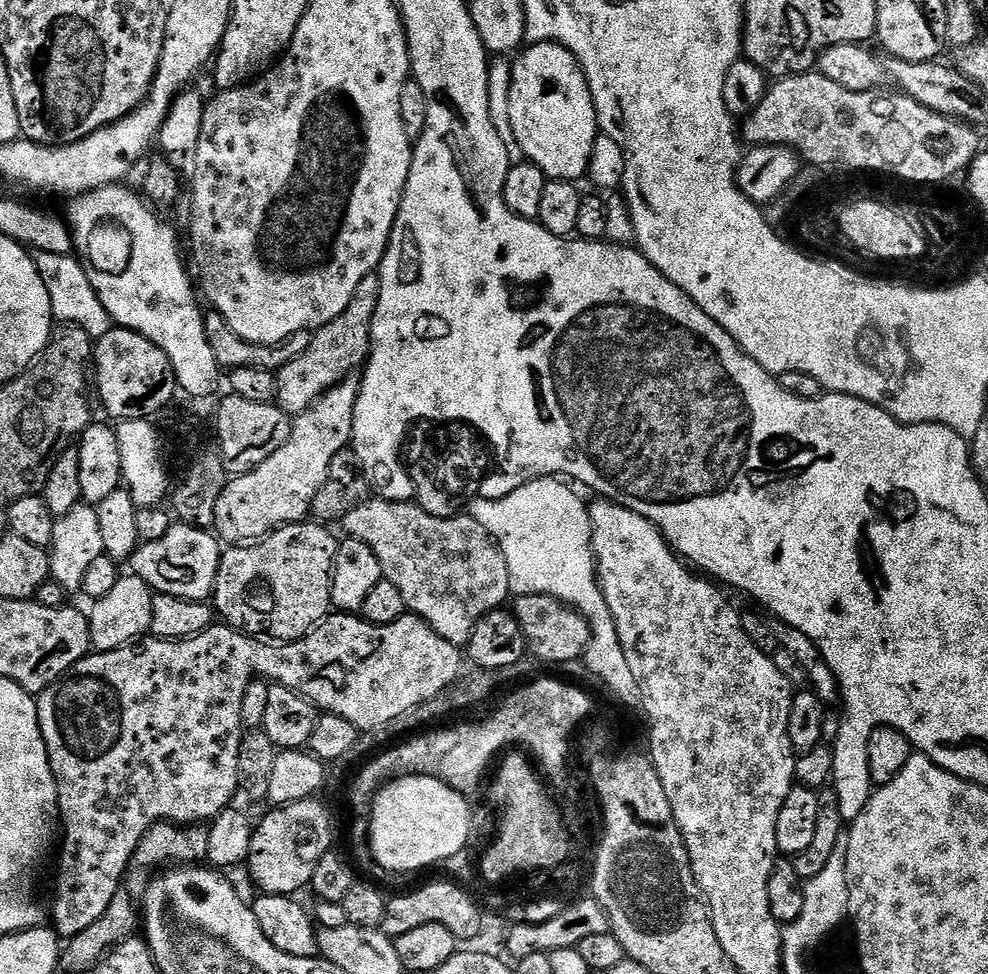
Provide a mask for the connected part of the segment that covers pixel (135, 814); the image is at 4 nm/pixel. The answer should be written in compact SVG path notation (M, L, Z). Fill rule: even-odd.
M332 614L329 615L327 620L322 621L321 624L316 625L307 636L302 637L300 640L290 640L287 642L265 642L263 639L247 635L242 632L237 632L235 628L227 626L213 626L206 629L205 632L200 632L196 636L191 636L189 640L160 640L154 635L147 635L133 643L127 644L124 648L119 648L113 652L97 652L93 651L91 654L84 657L74 665L66 675L61 676L55 684L48 687L45 692L39 693L36 700L36 709L38 710L38 718L40 719L40 729L42 730L42 738L46 742L46 750L48 751L48 761L52 767L52 773L56 779L56 785L58 786L58 802L60 803L60 823L62 825L62 843L60 848L60 865L56 868L56 893L52 896L52 912L50 908L50 921L51 927L55 929L61 937L71 938L82 934L82 930L86 930L86 926L90 926L94 922L98 922L98 918L102 918L102 914L106 914L106 906L110 906L110 902L114 902L114 894L124 883L124 872L128 868L130 858L134 854L134 850L138 846L138 842L142 842L142 838L148 830L150 830L152 824L162 823L168 821L172 825L203 825L205 822L211 822L216 819L219 812L224 811L233 803L232 800L235 796L238 796L238 789L240 786L240 779L238 778L238 751L230 750L230 752L220 752L220 747L228 740L228 719L239 717L240 707L242 706L242 694L246 694L246 686L250 686L253 680L257 678L263 678L268 682L275 682L286 686L290 690L294 690L298 694L302 694L310 703L315 704L317 709L321 713L329 712L334 714L338 718L346 718L346 722L350 722L353 726L360 729L361 732L369 732L374 730L374 726L382 726L382 722L391 722L393 718L398 718L398 714L406 714L406 710L414 710L422 702L426 702L430 698L434 698L434 694L438 694L441 690L446 690L446 686L450 686L461 675L462 669L460 669L460 656L462 660L462 652L459 647L450 642L446 642L446 638L442 638L434 631L430 625L421 620L420 617L411 614L406 614L402 618L398 618L398 622L390 622L389 624L371 624L366 622L359 615L356 614Z

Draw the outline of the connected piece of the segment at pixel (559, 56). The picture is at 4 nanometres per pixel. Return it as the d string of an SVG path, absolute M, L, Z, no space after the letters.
M529 43L515 57L510 82L510 126L514 130L514 138L518 138L518 146L522 146L525 161L537 164L548 180L580 182L587 177L588 163L598 135L596 107L588 80L569 48L560 44Z

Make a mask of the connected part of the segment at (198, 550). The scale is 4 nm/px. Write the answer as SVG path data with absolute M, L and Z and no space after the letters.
M183 522L173 523L170 530L162 538L154 542L143 542L133 553L130 561L131 575L142 578L151 586L153 593L170 594L183 600L207 601L216 591L216 579L218 578L218 566L222 555L222 544L209 529L195 528Z

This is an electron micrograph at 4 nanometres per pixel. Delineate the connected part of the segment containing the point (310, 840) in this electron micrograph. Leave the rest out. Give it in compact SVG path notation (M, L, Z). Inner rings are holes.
M318 798L299 800L297 803L279 805L272 808L260 822L255 825L252 833L251 850L246 861L253 882L260 888L263 895L280 896L295 895L296 891L304 889L311 883L314 869L318 862L331 851L332 816L329 810Z

